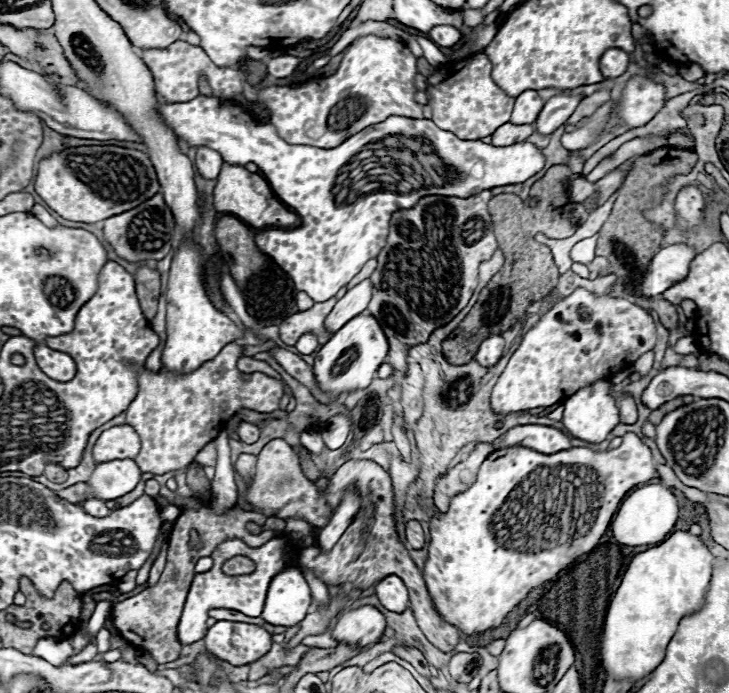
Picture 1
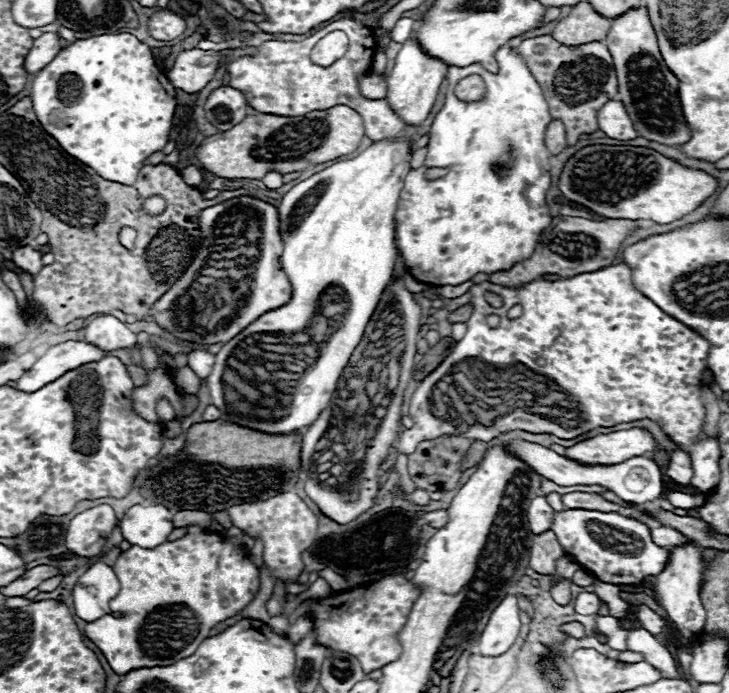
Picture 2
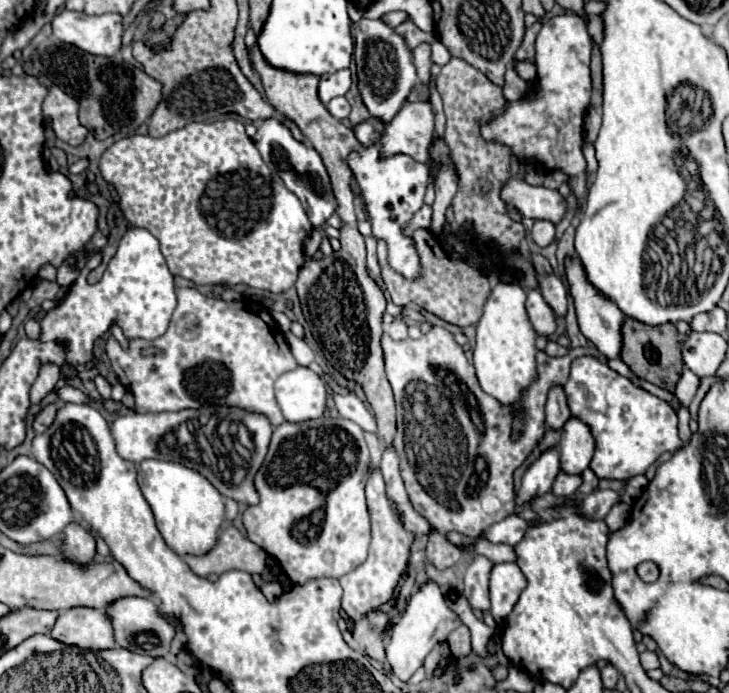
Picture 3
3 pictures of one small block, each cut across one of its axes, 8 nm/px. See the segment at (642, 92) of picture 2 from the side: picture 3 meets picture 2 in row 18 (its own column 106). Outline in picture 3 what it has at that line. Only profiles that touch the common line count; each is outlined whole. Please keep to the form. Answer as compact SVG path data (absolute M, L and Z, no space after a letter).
M84 606L64 610L52 628L52 638L88 650L108 650L116 646L108 614Z

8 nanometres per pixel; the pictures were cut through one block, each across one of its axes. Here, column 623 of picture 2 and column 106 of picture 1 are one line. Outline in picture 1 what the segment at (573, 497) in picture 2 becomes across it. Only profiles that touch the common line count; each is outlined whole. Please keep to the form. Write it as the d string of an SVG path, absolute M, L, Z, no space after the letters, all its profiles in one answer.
M86 500L86 502L82 502L82 508L88 512L88 514L92 514L92 516L98 516L98 518L102 518L102 516L106 516L110 510L106 508L106 504L102 502L102 500Z

